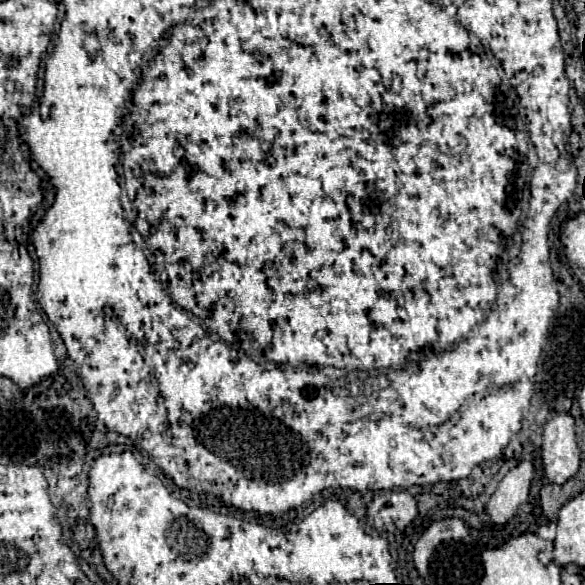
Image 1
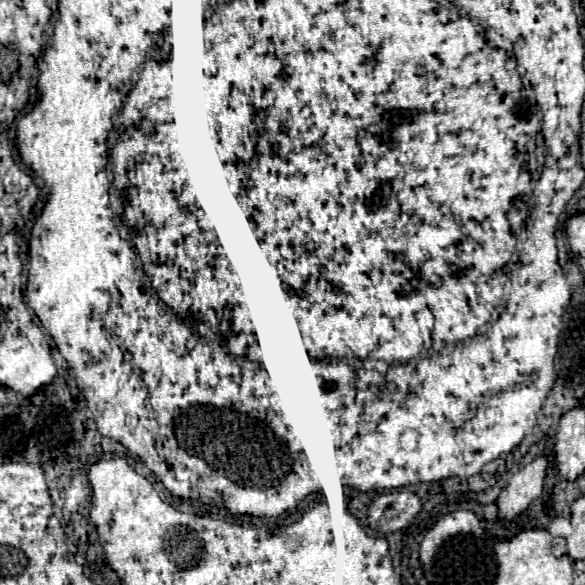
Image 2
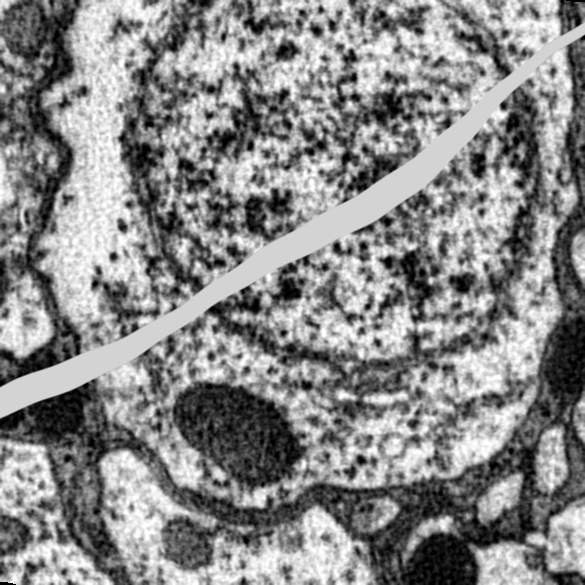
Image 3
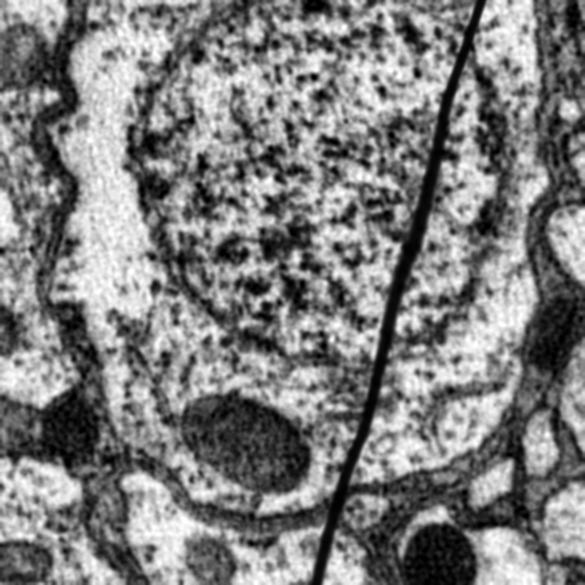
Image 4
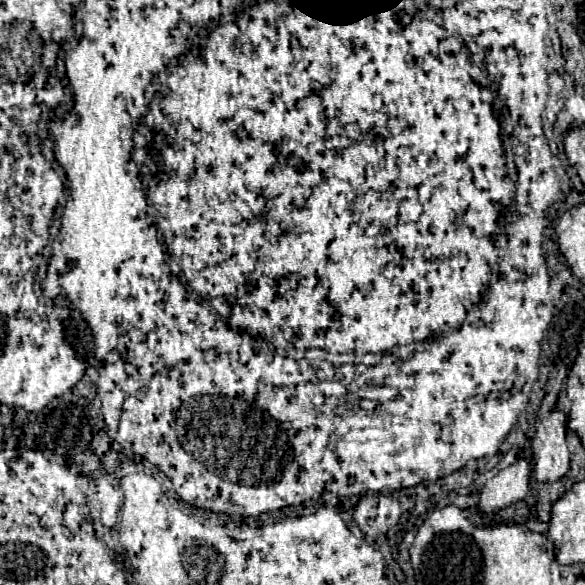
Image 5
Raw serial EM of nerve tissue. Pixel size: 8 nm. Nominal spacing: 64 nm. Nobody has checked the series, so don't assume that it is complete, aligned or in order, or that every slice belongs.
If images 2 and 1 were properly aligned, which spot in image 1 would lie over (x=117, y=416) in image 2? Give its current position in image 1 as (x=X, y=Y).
(x=125, y=414)

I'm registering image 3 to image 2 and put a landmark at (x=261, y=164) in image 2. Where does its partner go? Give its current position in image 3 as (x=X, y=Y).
(x=251, y=142)

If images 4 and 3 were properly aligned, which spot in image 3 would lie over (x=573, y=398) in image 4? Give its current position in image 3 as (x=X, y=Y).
(x=584, y=416)

